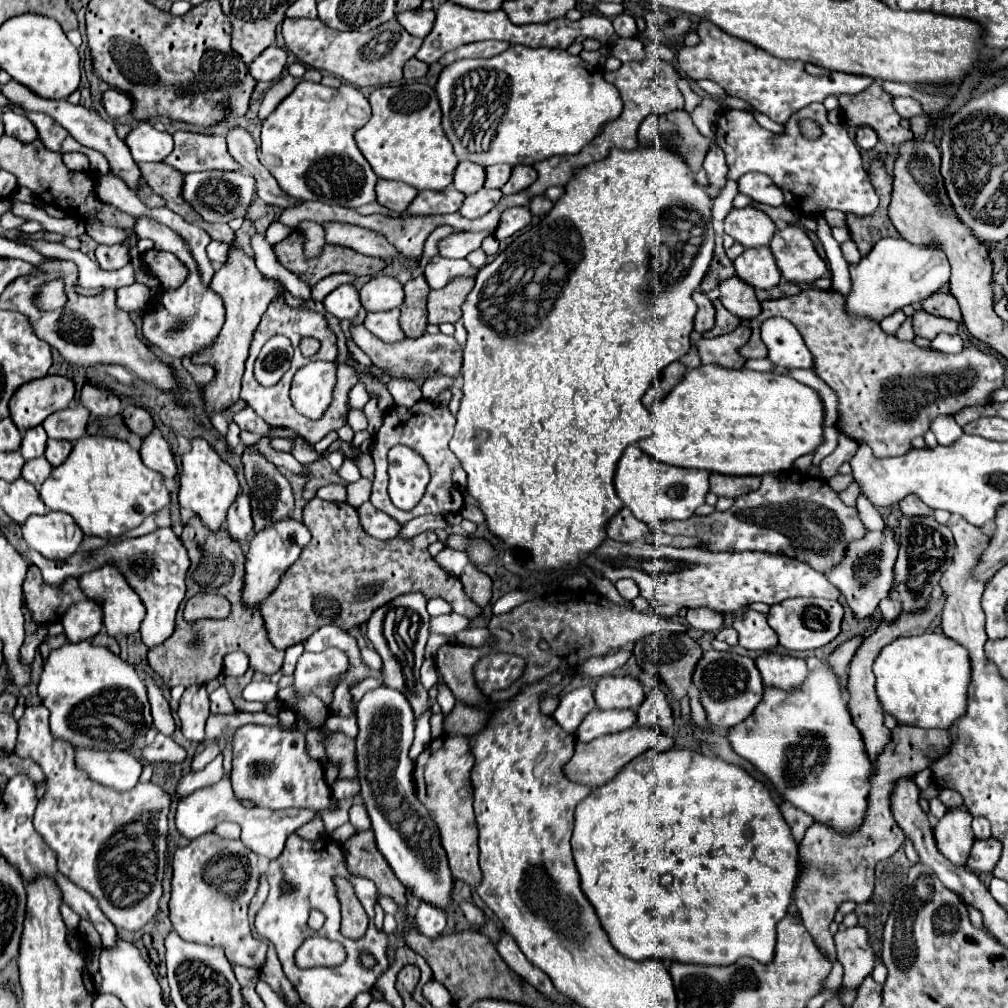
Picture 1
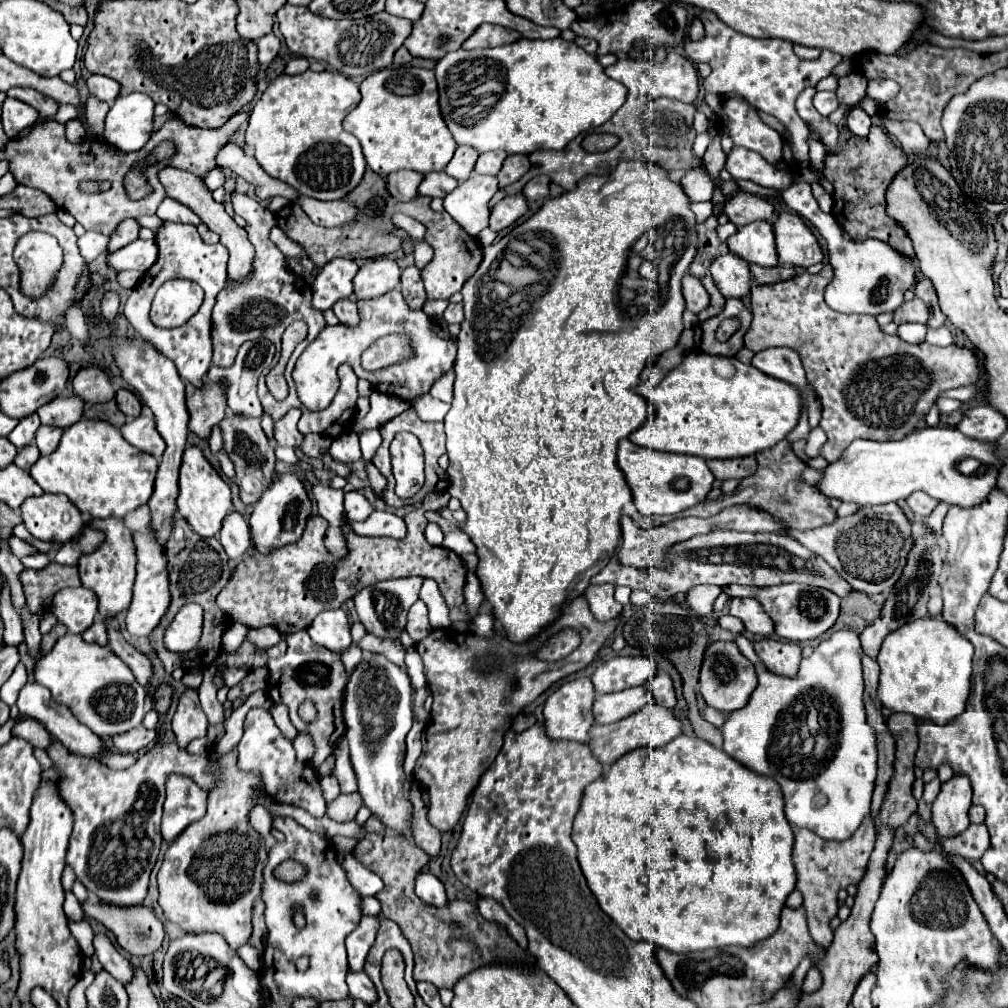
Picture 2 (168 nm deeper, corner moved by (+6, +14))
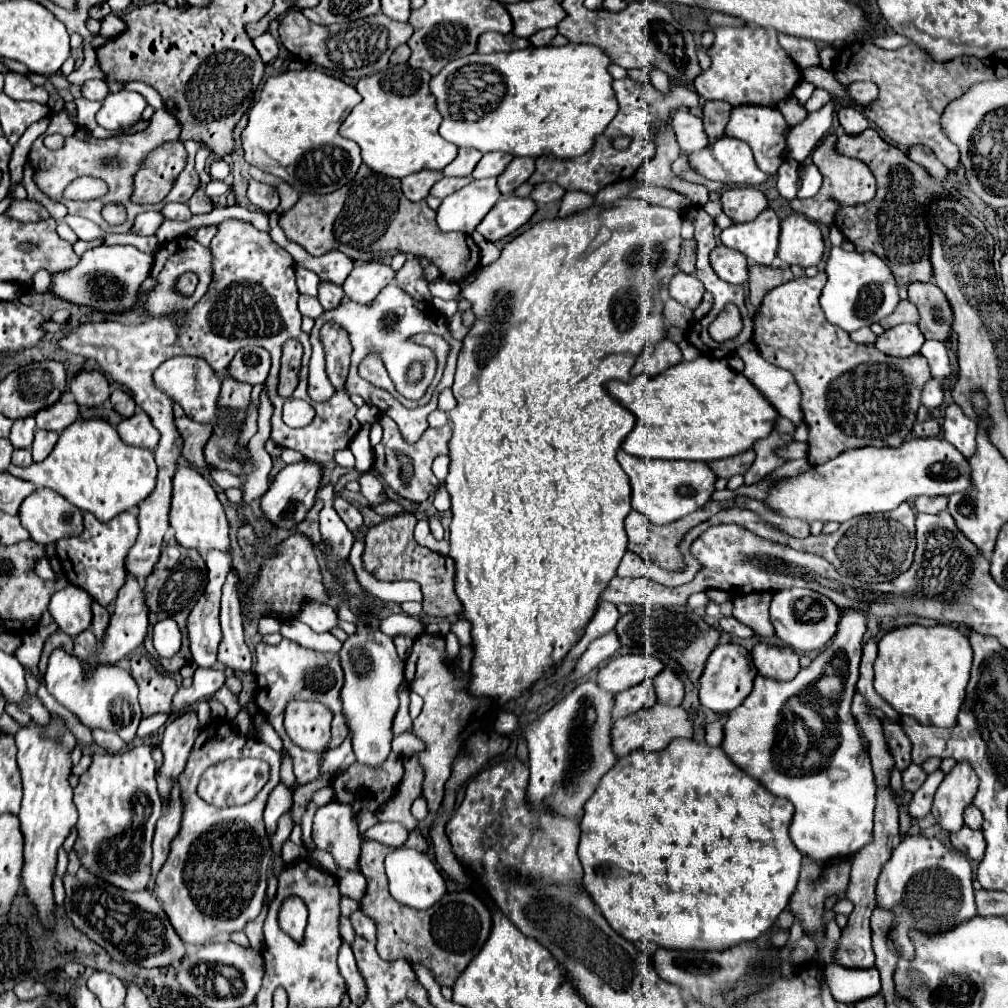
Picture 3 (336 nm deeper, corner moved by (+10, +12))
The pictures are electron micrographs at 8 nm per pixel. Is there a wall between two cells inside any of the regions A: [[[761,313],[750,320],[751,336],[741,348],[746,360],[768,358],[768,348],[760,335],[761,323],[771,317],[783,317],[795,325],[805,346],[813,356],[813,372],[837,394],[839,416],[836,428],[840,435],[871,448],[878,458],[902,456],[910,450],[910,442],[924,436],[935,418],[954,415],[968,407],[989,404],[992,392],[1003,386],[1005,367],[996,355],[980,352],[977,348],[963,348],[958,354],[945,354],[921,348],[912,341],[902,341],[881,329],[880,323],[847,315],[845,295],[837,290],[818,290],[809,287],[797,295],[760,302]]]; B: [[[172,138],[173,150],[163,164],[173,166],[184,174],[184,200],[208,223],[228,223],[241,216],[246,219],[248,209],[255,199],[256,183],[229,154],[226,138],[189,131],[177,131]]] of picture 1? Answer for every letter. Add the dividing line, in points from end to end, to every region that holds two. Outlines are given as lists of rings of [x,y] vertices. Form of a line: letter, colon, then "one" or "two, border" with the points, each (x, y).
A: one
B: two, border (241, 171), (210, 169), (192, 171), (184, 175)

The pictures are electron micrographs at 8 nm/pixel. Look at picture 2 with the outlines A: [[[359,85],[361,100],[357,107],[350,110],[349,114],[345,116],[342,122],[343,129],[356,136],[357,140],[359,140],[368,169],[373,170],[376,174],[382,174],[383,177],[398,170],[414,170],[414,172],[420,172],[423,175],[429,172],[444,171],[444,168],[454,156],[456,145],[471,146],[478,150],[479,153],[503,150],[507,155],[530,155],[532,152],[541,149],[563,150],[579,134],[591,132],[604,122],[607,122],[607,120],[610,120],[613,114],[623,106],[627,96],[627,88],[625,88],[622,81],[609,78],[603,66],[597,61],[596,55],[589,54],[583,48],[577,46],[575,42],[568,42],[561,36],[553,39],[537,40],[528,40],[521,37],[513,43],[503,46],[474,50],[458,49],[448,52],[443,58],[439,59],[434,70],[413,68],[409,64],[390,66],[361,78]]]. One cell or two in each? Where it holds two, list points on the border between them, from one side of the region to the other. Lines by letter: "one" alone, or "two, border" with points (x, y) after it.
A: two, border (434, 70), (439, 111), (448, 132), (456, 144)

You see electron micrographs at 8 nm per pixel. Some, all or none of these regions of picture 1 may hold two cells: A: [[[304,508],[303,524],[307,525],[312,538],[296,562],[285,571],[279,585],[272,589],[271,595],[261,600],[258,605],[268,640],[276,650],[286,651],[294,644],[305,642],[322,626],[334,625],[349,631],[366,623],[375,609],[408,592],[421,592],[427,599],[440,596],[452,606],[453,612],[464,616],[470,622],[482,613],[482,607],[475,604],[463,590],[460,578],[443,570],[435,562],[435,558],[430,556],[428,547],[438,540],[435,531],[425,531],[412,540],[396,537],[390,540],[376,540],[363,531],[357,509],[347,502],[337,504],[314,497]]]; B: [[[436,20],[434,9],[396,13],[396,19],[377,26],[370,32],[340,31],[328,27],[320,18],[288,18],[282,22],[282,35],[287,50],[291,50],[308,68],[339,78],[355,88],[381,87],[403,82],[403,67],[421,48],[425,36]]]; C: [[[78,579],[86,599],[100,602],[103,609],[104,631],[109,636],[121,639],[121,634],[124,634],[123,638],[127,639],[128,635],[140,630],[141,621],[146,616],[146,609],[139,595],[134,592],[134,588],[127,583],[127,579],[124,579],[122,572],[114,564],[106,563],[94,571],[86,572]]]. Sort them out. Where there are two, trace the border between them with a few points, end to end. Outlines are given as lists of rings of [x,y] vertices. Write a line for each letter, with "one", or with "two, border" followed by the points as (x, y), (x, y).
A: one
B: two, border (396, 18), (396, 21), (404, 29), (422, 39)
C: one

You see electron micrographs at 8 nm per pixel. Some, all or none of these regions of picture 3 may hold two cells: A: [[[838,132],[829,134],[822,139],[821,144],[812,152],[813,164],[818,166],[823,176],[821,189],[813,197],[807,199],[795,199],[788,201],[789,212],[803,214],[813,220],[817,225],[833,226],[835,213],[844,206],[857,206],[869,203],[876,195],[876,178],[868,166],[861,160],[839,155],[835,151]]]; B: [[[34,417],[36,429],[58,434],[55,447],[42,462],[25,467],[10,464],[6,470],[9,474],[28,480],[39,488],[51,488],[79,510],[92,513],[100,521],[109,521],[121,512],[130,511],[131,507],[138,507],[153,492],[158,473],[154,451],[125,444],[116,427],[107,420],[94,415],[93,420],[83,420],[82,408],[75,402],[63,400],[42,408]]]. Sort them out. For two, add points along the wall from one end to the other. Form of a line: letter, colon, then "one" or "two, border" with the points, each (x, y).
A: one
B: two, border (82, 415), (78, 416), (58, 435)

